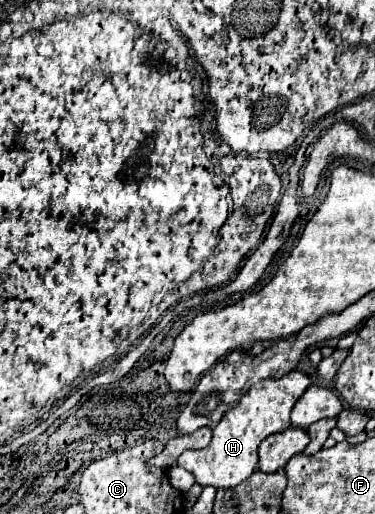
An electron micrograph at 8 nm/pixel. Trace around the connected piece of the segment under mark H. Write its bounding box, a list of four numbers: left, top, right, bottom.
[177,369,311,489]

